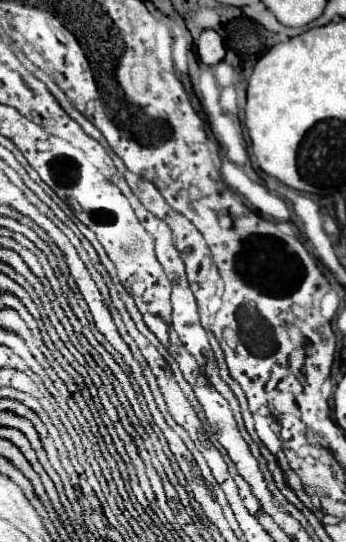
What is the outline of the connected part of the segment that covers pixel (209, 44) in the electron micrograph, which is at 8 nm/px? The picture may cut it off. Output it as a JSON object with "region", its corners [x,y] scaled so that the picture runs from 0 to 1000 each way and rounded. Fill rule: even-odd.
{"region":[[[590,55],[572,70],[566,92],[572,92],[572,107],[601,122],[618,122],[618,118],[642,114],[647,103],[653,103],[647,77],[642,77],[642,70],[624,55]]]}

